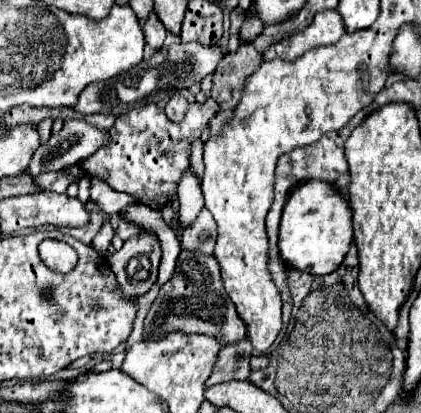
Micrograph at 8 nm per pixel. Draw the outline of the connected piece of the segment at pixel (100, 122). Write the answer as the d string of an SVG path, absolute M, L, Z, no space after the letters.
M98 114L98 116L86 116L88 124L92 124L94 128L104 128L104 130L110 130L110 126L114 124L116 116L108 116L108 114Z

